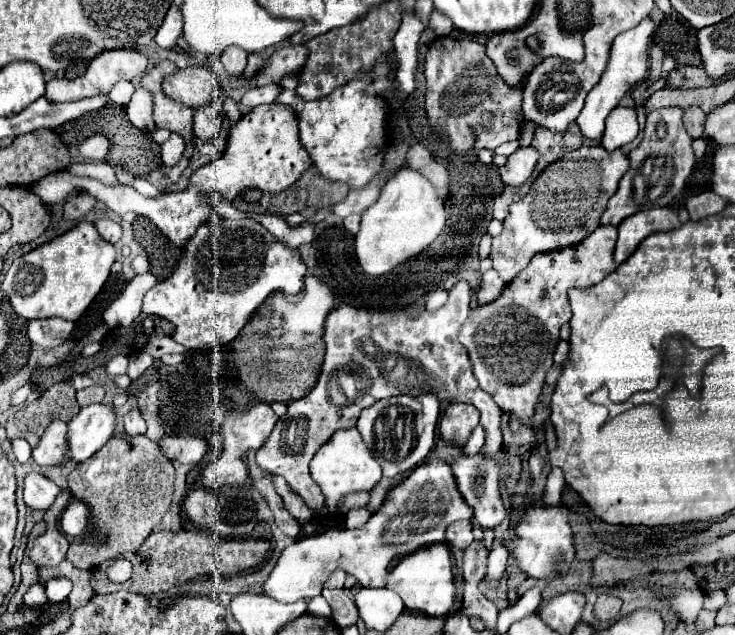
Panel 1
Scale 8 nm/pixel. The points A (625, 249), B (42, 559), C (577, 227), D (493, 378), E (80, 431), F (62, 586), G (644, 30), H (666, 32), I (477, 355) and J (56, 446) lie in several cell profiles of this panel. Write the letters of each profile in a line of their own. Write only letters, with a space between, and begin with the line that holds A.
A
B
C
D I
E
F
G
H
J

